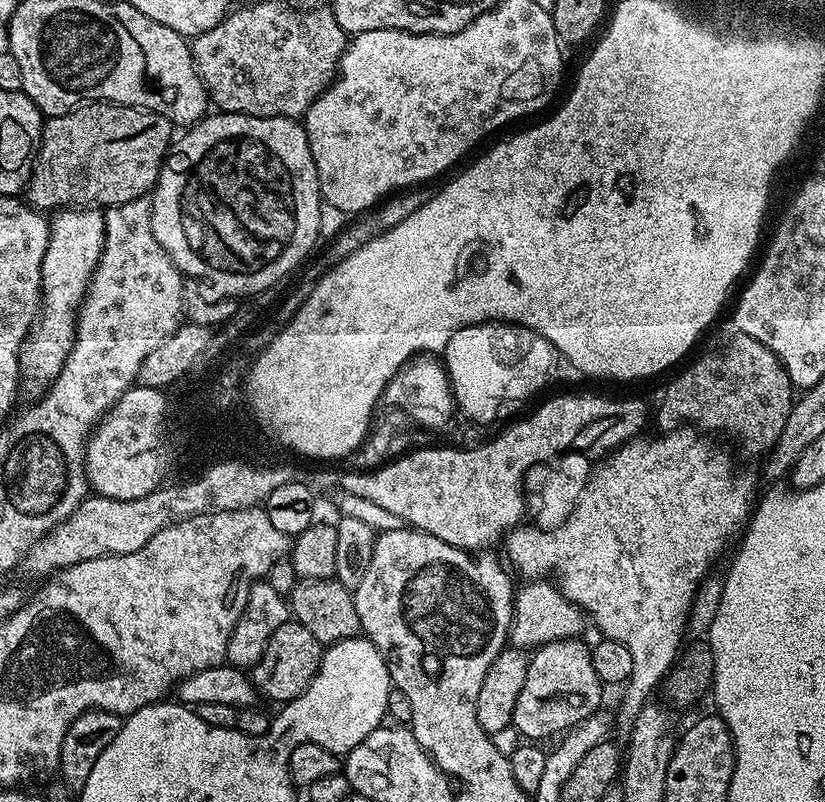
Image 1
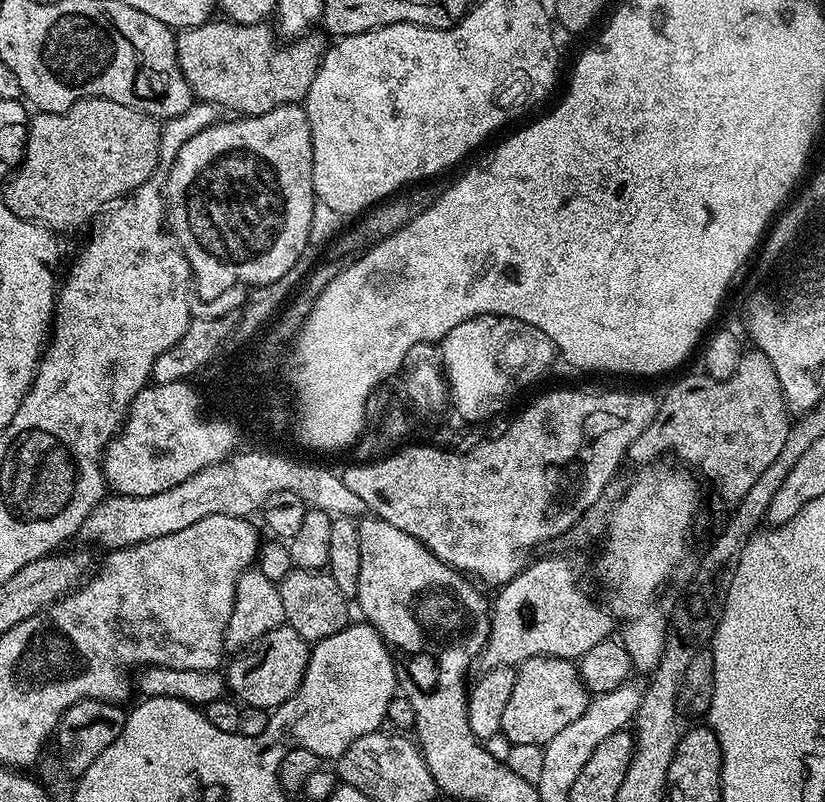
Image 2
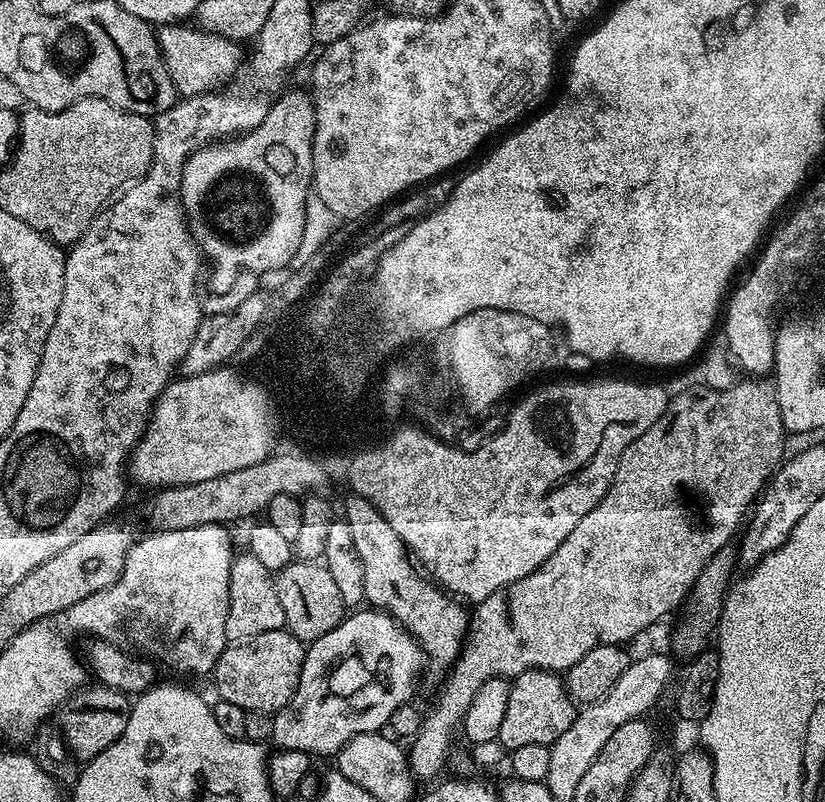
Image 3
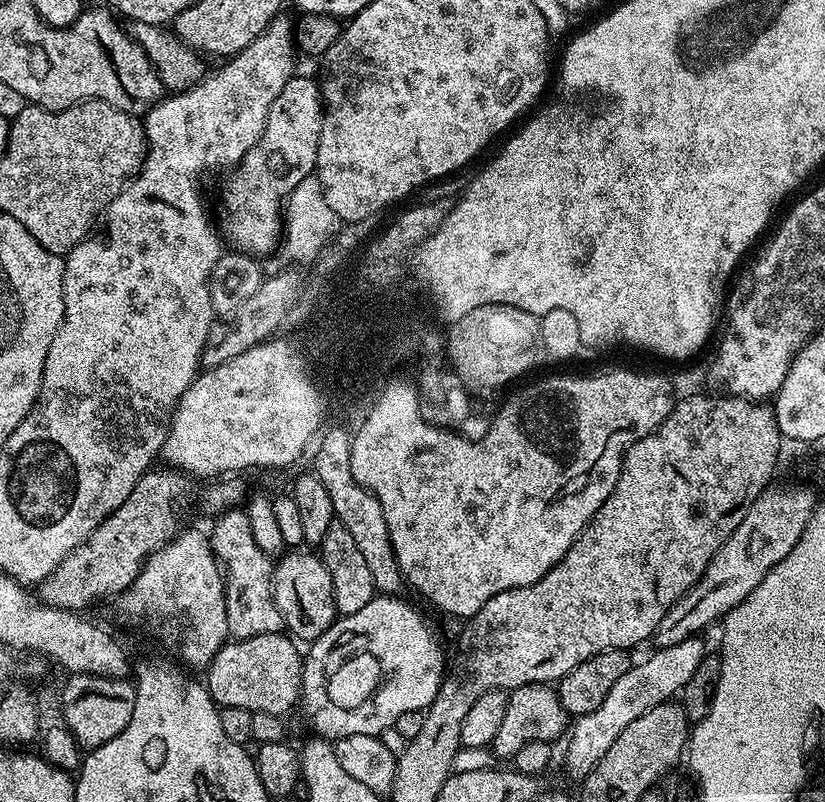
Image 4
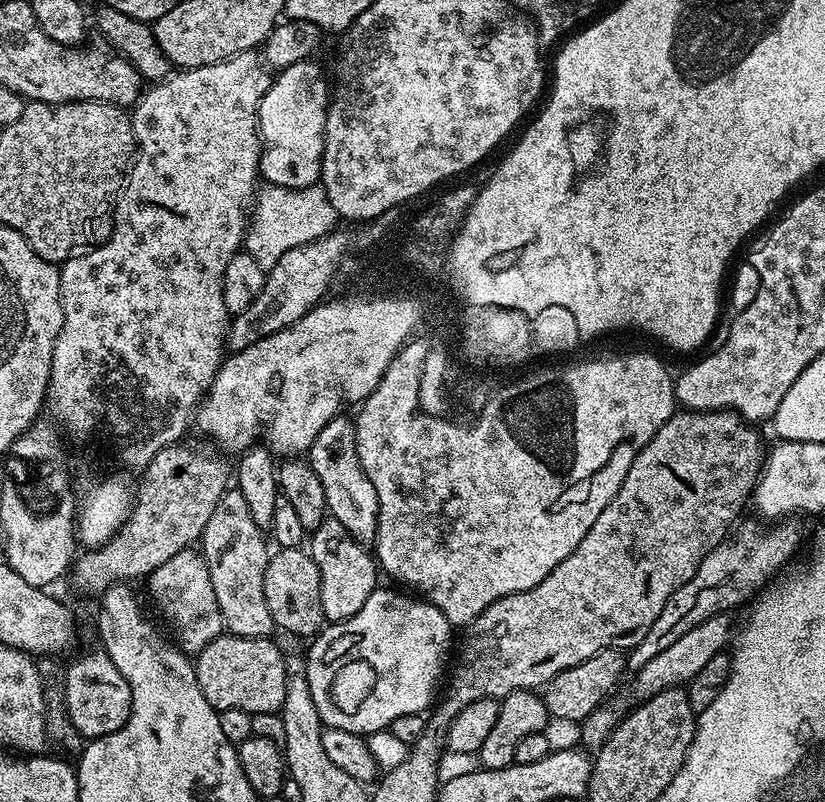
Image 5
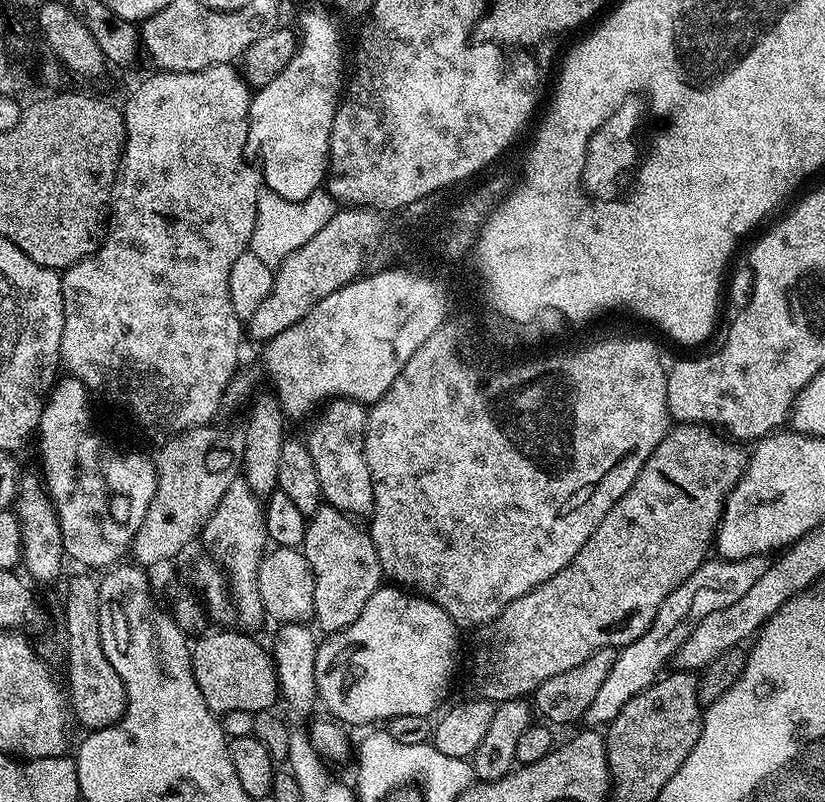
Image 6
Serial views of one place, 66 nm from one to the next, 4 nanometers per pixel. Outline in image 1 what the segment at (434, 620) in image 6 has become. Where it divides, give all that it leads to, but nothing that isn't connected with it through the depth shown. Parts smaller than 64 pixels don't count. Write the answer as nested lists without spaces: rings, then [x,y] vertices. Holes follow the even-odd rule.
[[[367,637],[340,640],[336,644],[329,645],[321,653],[319,668],[311,679],[310,686],[298,698],[287,701],[279,707],[282,709],[272,716],[270,730],[260,735],[242,734],[242,742],[278,742],[290,754],[300,745],[312,744],[322,746],[323,749],[339,756],[347,755],[352,752],[354,746],[358,746],[385,721],[391,687],[388,663]]]

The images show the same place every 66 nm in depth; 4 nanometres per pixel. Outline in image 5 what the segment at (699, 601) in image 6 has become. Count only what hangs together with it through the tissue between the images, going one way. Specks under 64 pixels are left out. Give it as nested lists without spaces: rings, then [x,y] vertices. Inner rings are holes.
[[[785,518],[775,526],[768,526],[768,529],[748,528],[736,537],[733,535],[725,539],[724,543],[706,554],[694,578],[690,578],[686,586],[670,594],[666,606],[662,606],[662,614],[654,618],[654,626],[650,626],[646,638],[642,638],[642,642],[638,642],[627,653],[627,667],[639,670],[646,666],[646,662],[650,662],[650,658],[654,658],[654,654],[662,654],[666,646],[678,642],[678,638],[682,638],[686,630],[694,630],[694,626],[698,626],[706,618],[727,613],[732,610],[728,608],[738,607],[743,600],[751,601],[765,587],[763,584],[799,550],[800,528],[796,523],[795,519]]]

